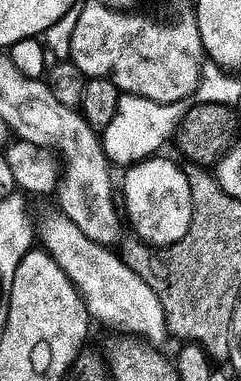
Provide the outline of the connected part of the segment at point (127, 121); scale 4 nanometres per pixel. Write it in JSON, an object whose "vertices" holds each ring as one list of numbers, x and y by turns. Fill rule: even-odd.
{"vertices":[[123,95,113,121,101,133,103,152,107,154,108,161,115,167,119,167,119,165,132,167,148,158,162,154,164,152,162,149,167,144,172,144,187,110,188,106,183,103,162,105,161,103,153,103,149,99]]}

